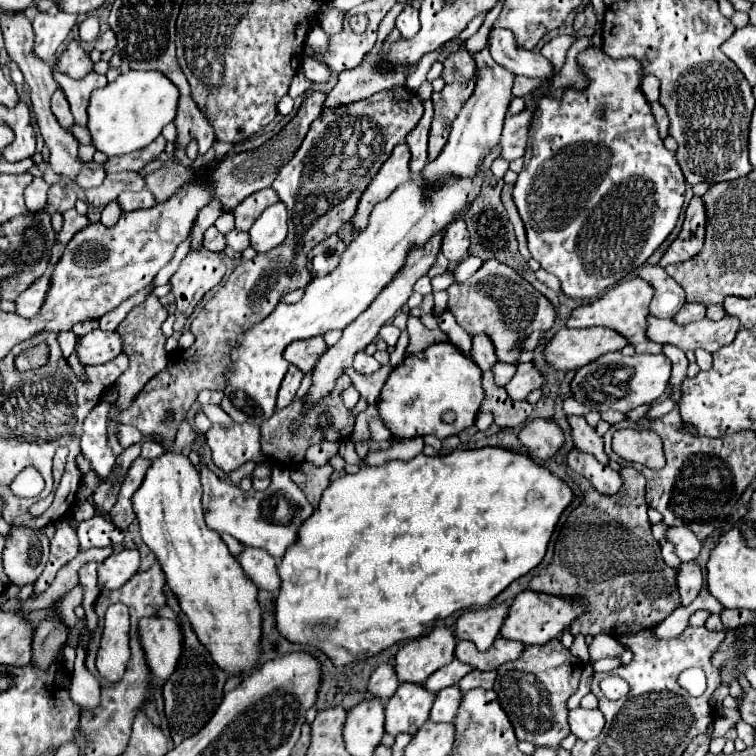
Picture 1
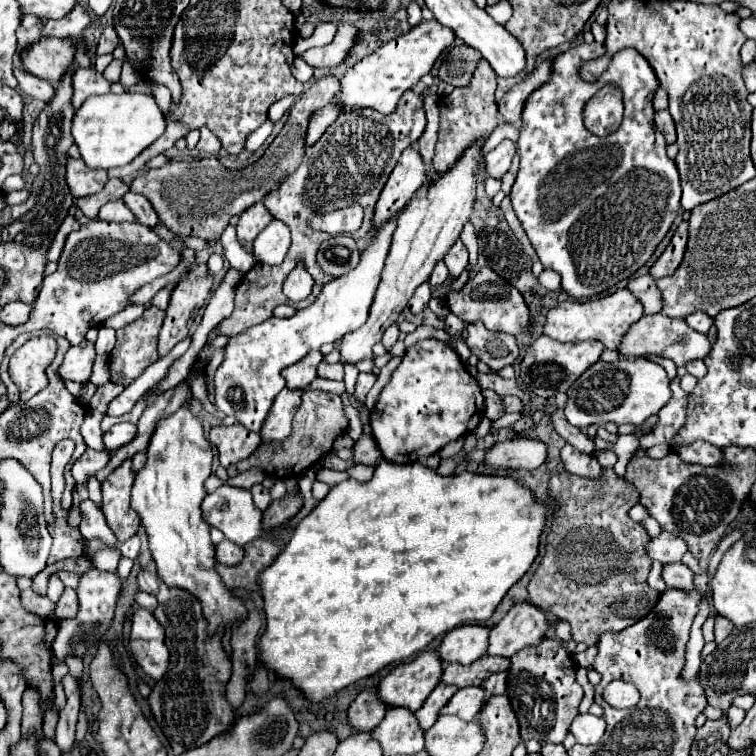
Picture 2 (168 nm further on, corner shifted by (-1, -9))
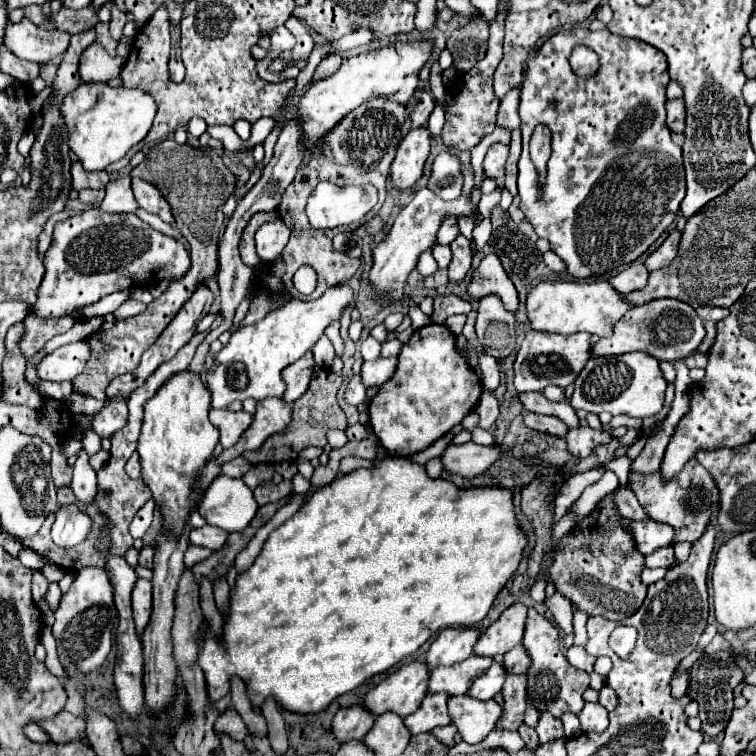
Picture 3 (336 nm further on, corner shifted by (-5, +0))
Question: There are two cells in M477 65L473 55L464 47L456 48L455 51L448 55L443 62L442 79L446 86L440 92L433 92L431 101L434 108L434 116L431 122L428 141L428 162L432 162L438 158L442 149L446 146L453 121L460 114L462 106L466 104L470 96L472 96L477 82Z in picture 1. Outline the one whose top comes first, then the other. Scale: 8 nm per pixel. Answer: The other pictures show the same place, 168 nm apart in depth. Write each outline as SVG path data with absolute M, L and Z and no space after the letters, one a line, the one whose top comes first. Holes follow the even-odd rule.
M464 47L456 48L443 62L442 79L446 84L466 82L478 73L473 55Z
M477 73L466 82L446 84L440 92L432 93L431 101L434 108L434 116L431 122L431 129L429 131L429 141L427 147L428 162L432 162L437 159L442 149L446 146L453 121L456 120L456 117L460 114L462 106L466 104L470 96L472 96L474 89L476 88L476 82Z

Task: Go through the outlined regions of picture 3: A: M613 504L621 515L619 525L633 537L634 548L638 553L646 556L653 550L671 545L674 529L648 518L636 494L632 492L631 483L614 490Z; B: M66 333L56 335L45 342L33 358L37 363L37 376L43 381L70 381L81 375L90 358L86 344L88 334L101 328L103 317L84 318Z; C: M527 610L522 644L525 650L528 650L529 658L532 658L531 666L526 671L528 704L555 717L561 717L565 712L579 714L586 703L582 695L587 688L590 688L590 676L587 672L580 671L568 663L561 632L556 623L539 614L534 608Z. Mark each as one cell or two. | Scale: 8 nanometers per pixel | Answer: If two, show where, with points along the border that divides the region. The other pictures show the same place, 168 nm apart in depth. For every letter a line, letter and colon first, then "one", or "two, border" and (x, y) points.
A: two, border (621, 516), (627, 516), (636, 520), (647, 518)
B: two, border (85, 340), (79, 339), (62, 344), (54, 348), (37, 363)
C: one

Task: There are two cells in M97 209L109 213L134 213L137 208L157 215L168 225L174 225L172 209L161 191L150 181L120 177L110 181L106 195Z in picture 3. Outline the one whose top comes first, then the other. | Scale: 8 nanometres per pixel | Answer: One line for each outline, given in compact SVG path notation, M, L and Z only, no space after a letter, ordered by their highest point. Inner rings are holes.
M131 176L120 177L110 181L106 187L106 195L97 209L109 213L134 213L137 206L132 190Z
M132 178L132 190L138 208L157 215L168 225L174 225L172 209L155 185L150 181Z

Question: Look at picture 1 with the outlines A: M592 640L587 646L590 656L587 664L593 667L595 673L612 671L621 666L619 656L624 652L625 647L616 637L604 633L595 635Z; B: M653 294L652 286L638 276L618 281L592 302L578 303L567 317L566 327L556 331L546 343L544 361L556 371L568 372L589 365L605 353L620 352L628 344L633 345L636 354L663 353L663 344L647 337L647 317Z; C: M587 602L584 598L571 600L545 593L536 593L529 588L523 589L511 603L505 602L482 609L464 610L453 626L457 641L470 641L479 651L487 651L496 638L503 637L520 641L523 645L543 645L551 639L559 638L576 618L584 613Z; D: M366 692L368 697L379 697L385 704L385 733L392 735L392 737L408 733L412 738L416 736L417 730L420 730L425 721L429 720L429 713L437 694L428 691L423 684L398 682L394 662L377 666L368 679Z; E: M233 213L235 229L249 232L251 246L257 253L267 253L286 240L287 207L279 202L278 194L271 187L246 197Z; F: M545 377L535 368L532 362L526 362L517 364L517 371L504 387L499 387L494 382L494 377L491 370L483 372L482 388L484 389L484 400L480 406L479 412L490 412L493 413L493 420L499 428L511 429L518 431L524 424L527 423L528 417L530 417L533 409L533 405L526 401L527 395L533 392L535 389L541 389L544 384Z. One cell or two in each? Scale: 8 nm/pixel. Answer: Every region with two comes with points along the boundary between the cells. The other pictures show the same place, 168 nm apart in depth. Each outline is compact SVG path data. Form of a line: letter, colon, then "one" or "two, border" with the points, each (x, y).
A: two, border (618, 658), (615, 656), (602, 657), (593, 666)
B: two, border (565, 327), (605, 326), (615, 330), (629, 343)
C: two, border (510, 603), (502, 625), (499, 628), (499, 635)
D: two, border (401, 683), (393, 693), (384, 703)
E: two, border (278, 202), (268, 206), (253, 221), (249, 231)
F: two, border (504, 387), (510, 397), (516, 400), (524, 400)

